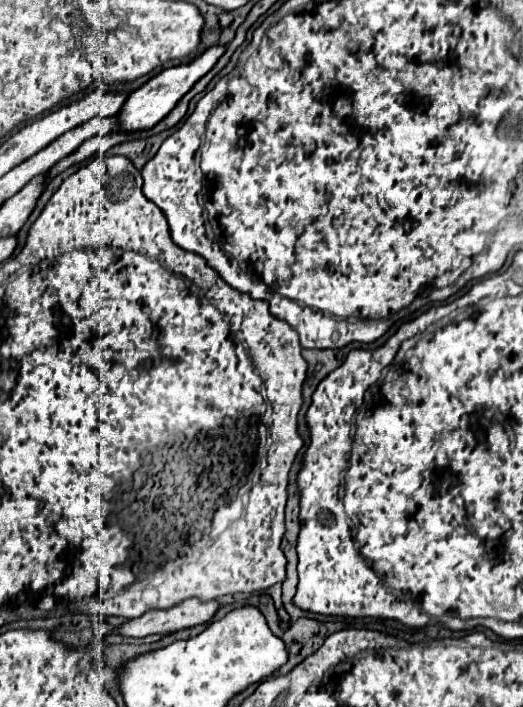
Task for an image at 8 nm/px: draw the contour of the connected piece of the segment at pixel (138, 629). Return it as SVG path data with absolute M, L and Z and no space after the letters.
M188 598L188 600L182 600L180 604L172 606L170 610L150 610L140 618L128 620L124 626L118 628L118 634L144 638L150 634L178 632L178 630L192 628L192 626L212 620L212 616L218 612L218 608L220 608L218 600L202 602L198 598Z

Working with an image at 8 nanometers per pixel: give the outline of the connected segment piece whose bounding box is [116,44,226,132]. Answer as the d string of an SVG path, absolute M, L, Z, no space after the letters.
M214 44L214 48L208 48L204 54L198 54L190 64L180 64L172 68L164 68L160 74L150 78L144 86L140 86L136 92L132 92L126 100L126 106L120 110L120 124L116 130L124 132L138 132L138 130L148 130L156 126L176 104L178 100L218 62L218 58L226 52L226 46Z

